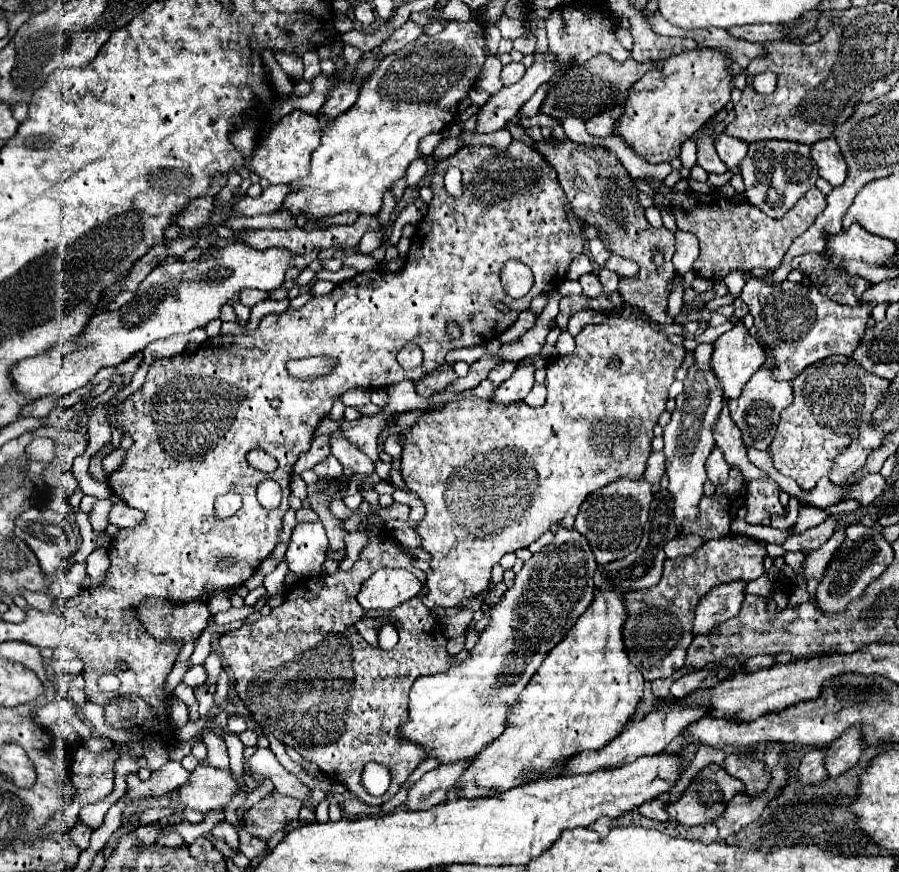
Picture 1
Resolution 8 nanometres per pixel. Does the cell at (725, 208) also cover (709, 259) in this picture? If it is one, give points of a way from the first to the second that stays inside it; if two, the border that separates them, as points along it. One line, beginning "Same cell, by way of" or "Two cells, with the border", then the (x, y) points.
Same cell, by way of (711, 247)

